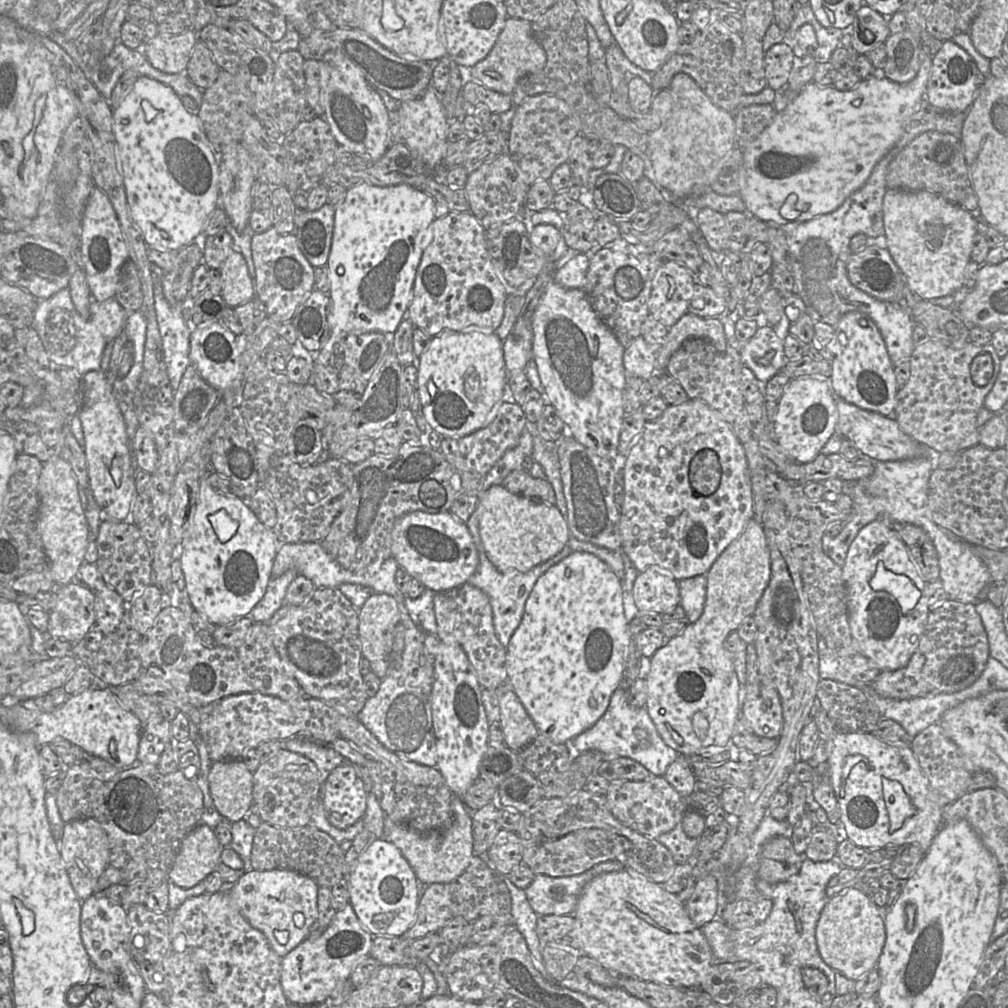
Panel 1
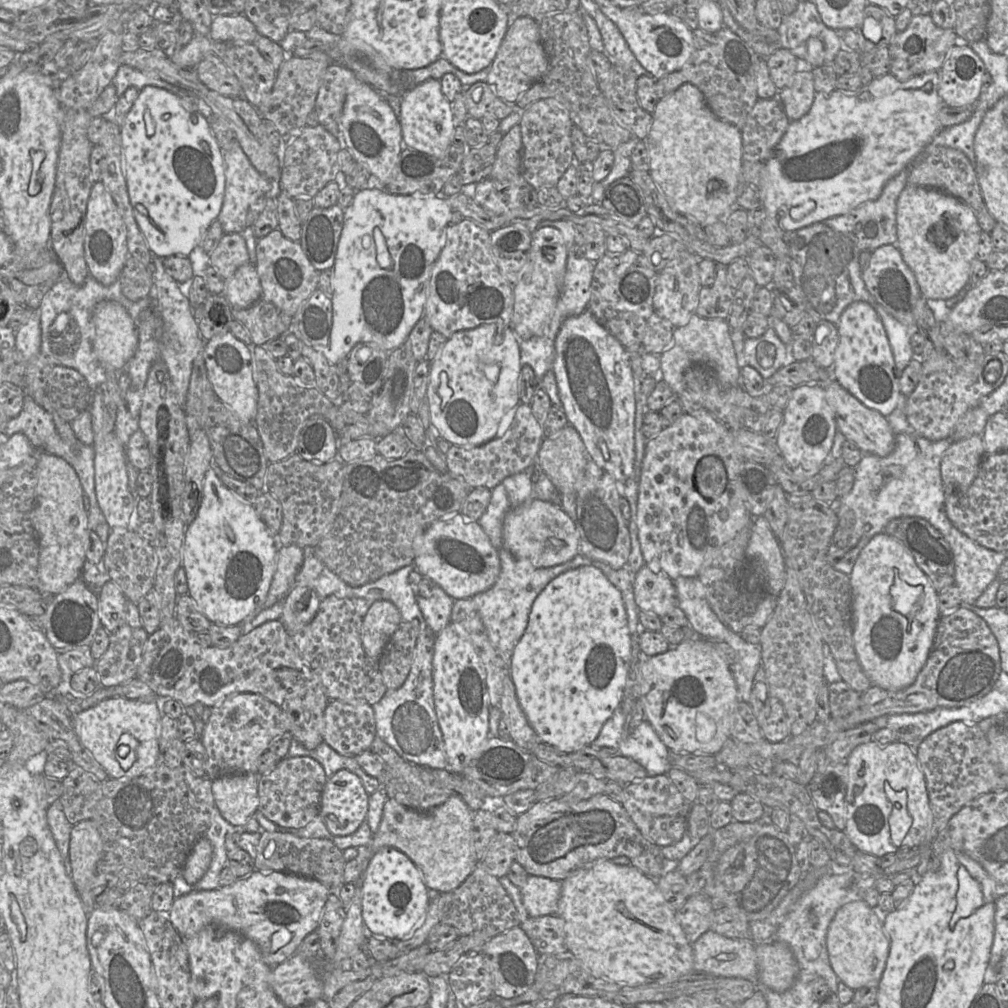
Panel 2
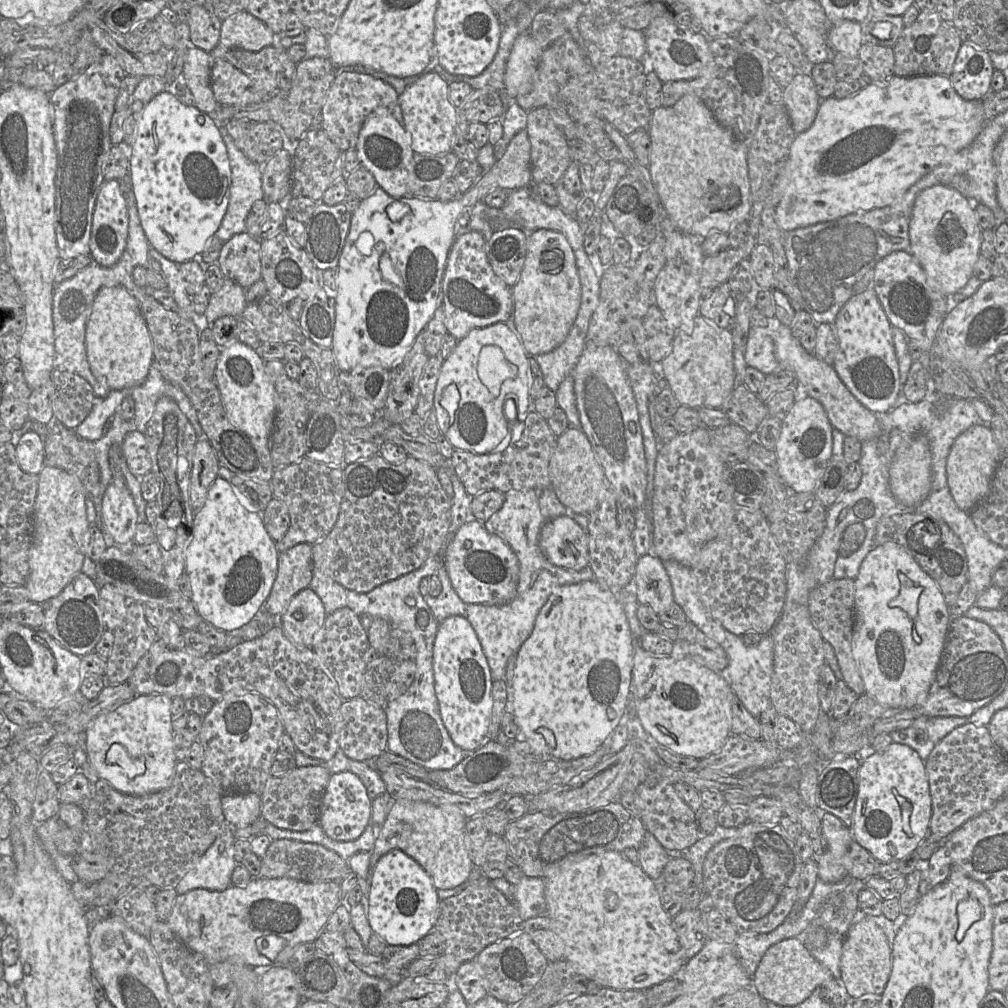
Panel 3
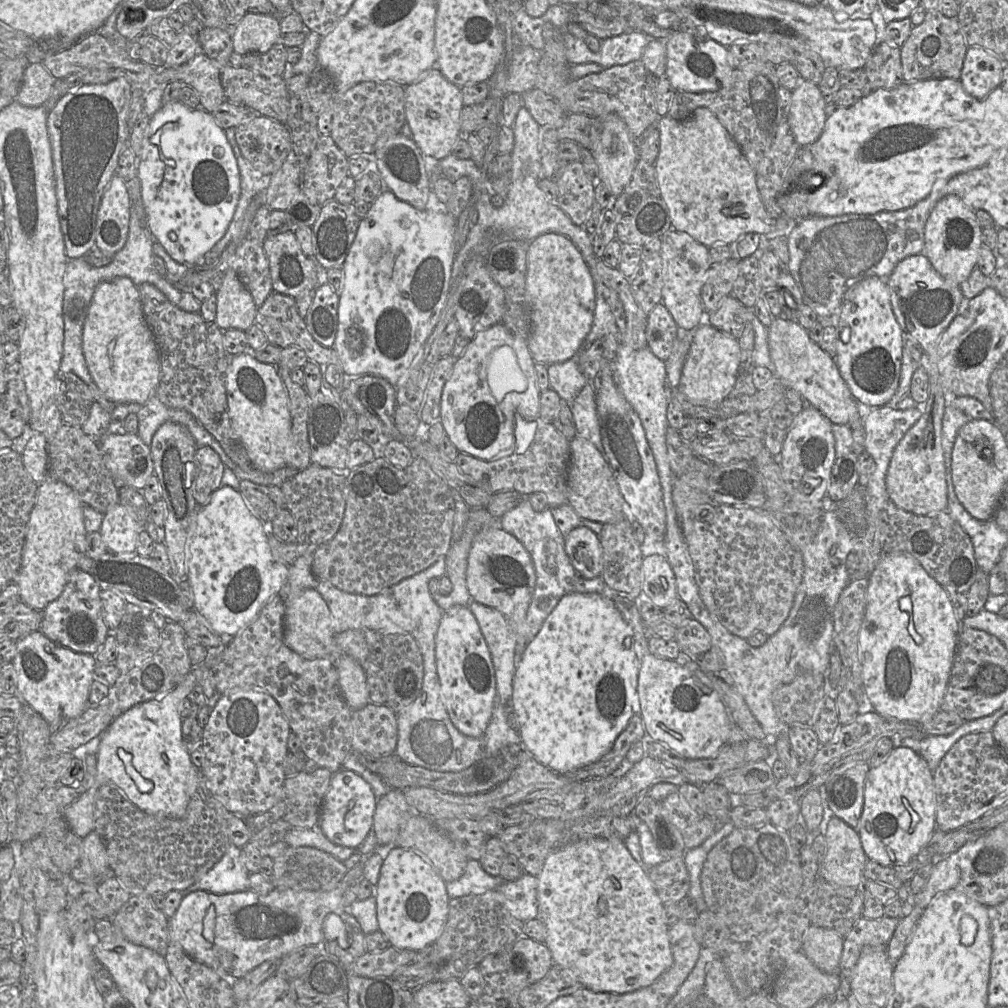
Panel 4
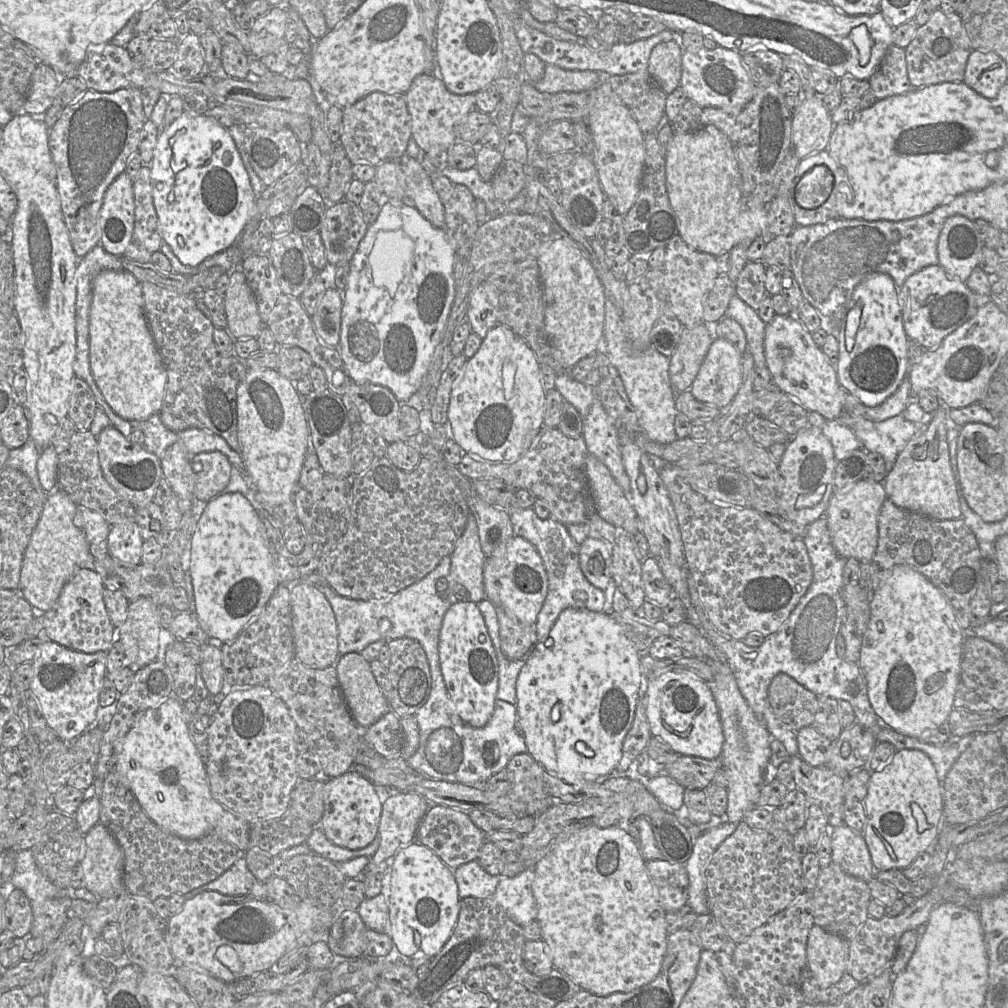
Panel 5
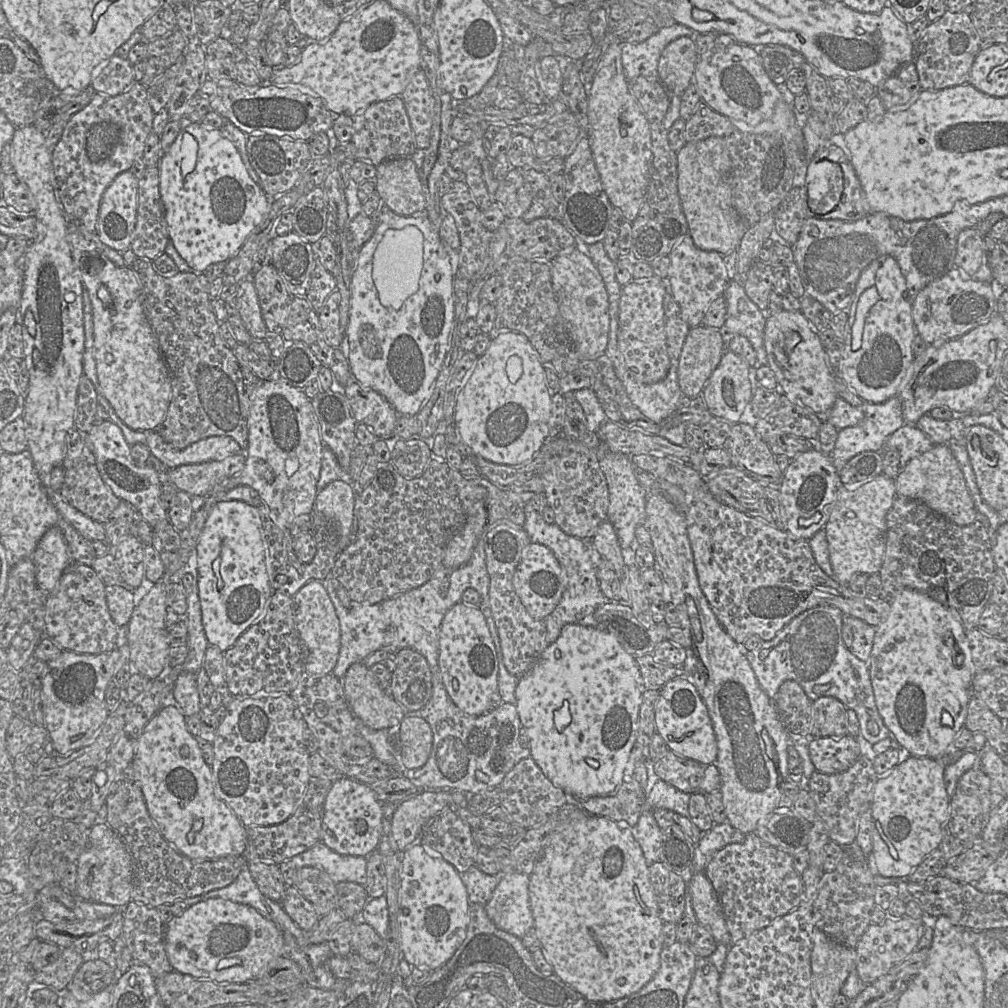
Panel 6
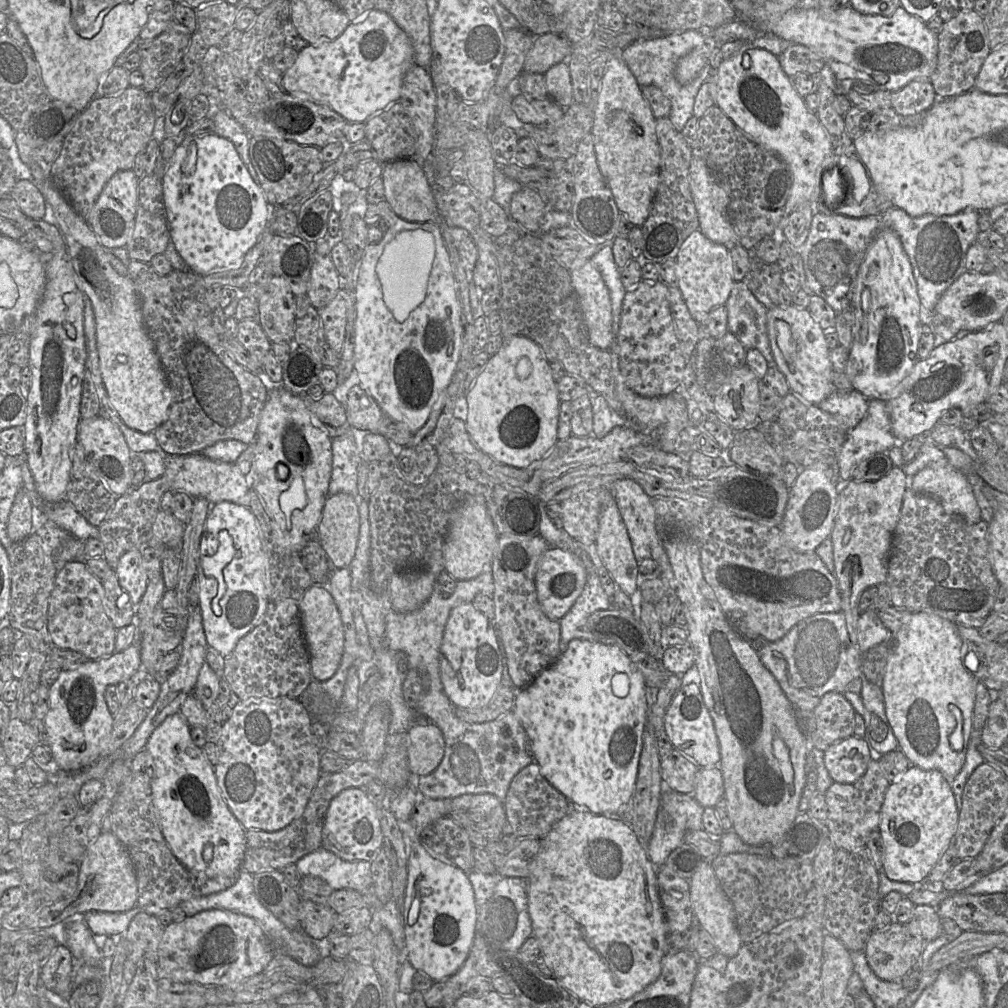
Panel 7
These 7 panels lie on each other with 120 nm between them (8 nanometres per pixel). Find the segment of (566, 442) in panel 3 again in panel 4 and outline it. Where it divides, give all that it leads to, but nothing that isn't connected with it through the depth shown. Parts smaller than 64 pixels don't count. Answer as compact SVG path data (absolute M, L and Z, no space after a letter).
M580 436L570 440L570 461L567 472L567 503L581 519L593 520L602 524L615 523L627 519L634 521L623 499L614 473L602 452L591 442Z

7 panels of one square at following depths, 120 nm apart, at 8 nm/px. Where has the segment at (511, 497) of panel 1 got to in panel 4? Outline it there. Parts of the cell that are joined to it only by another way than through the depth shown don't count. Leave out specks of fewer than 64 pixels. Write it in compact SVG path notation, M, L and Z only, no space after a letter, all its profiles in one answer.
M578 526L564 537L565 550L573 568L586 579L599 577L602 571L602 548L599 535Z

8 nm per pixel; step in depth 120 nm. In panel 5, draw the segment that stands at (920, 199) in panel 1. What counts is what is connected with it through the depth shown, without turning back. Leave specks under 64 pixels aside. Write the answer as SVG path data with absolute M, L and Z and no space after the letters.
M962 215L951 216L939 235L938 264L948 275L965 282L978 266L983 246L983 234L974 221Z

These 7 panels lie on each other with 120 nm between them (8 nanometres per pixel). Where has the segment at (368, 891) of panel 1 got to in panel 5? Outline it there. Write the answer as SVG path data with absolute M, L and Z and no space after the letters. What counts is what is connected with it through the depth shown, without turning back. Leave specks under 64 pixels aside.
M418 842L399 849L390 867L388 922L393 946L408 958L434 957L450 938L458 919L460 898L453 870Z

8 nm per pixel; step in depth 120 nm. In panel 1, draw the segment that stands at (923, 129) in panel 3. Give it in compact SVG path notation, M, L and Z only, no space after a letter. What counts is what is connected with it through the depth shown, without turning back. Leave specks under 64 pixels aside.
M924 57L916 77L906 84L894 83L884 76L871 77L862 80L857 87L849 91L839 91L833 86L822 86L814 81L808 83L800 93L788 102L785 108L777 113L772 123L751 143L743 149L742 165L738 168L738 196L744 201L747 211L758 219L777 225L790 222L804 222L817 216L827 214L838 209L843 202L855 191L860 189L868 180L876 164L897 144L905 131L913 114L918 110L921 101L926 99L926 88L930 76L932 57Z

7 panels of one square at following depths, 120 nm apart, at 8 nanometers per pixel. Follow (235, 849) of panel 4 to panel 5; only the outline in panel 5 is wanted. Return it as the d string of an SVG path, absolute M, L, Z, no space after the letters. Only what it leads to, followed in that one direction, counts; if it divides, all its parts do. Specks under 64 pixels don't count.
M244 856L218 878L192 890L185 895L185 898L190 899L204 891L216 891L228 896L248 896L267 901L267 892L263 882L257 880L250 872Z

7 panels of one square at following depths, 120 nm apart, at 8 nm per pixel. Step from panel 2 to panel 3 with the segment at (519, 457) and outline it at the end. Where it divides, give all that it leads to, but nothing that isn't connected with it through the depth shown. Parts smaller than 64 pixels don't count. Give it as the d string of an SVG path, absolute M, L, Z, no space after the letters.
M529 411L523 423L521 438L514 444L510 442L500 452L476 454L467 450L454 450L450 463L469 495L475 496L485 490L506 493L511 490L541 490L551 486L549 462L557 437L549 428L546 420L535 411Z

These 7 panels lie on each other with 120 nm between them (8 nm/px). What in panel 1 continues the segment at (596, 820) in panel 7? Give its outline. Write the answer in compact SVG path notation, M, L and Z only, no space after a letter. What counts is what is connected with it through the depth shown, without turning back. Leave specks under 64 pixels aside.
M623 868L620 871L603 873L588 882L580 894L578 903L573 912L573 917L575 919L575 935L578 940L577 949L582 950L586 955L595 958L612 974L625 975L643 981L651 981L661 985L677 988L700 988L699 984L702 978L714 962L711 948L704 937L701 928L697 928L693 924L684 908L683 903L665 891L662 884L657 884L647 877L630 869Z

